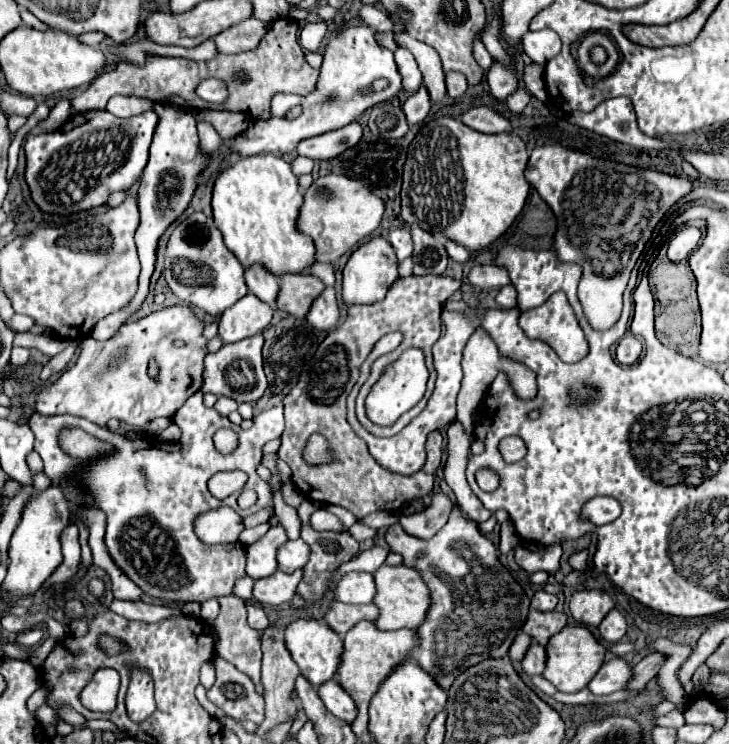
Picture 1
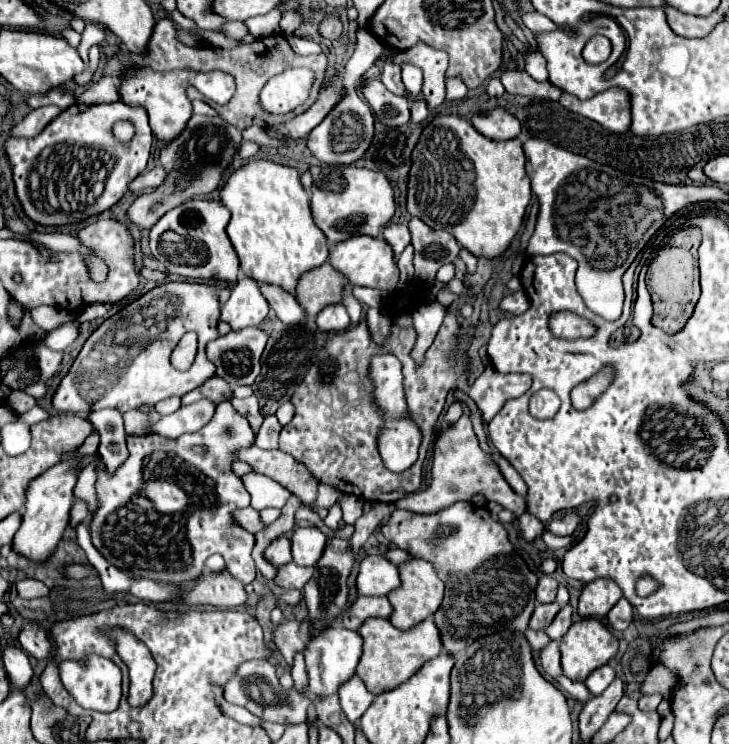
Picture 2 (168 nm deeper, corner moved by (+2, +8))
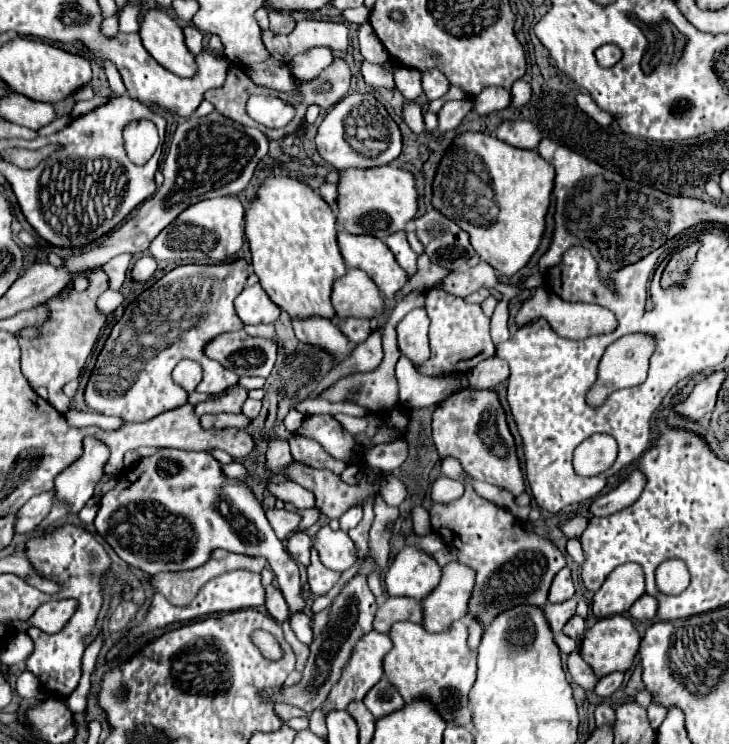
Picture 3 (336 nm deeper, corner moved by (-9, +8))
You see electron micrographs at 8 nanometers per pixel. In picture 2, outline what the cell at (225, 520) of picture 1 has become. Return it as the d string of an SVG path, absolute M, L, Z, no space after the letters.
M241 508L241 510L235 510L233 512L233 520L237 522L237 526L245 528L247 532L255 534L263 528L261 520L259 520L259 514L253 510L253 508Z

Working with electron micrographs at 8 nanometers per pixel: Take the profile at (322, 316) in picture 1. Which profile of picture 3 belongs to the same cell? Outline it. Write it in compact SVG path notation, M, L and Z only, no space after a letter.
M346 318L342 320L340 324L340 330L344 330L344 334L348 336L348 340L352 344L362 344L368 340L368 336L372 334L372 328L370 328L370 322L364 320L364 318Z

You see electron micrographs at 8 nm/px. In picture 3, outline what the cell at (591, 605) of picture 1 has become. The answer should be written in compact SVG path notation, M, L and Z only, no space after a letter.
M622 564L612 570L594 594L592 612L596 618L624 614L644 594L644 572L636 564Z

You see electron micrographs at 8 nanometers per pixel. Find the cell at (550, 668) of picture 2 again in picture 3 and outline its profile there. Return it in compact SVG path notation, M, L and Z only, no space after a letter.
M572 652L568 656L568 672L572 676L572 680L582 686L584 690L594 690L596 682L598 682L598 676L594 674L594 670L582 660L582 656L578 652Z

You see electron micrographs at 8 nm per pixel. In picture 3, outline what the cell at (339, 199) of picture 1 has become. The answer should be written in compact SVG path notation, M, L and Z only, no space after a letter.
M380 166L380 168L364 168L364 170L356 168L342 172L338 182L338 224L344 230L384 240L386 236L404 230L406 224L414 220L416 212L418 212L418 190L416 190L416 178L410 170Z

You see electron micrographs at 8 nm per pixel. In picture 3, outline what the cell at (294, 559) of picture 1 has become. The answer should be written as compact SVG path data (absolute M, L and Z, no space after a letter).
M330 526L320 528L316 538L314 538L314 546L320 552L320 560L330 570L344 572L358 562L356 546L350 540L350 536L342 530L334 532Z

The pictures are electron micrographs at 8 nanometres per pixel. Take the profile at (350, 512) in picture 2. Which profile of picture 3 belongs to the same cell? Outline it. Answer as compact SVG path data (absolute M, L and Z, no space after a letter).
M352 508L352 510L348 510L346 514L342 514L342 516L338 518L338 522L340 522L340 530L348 532L348 530L354 528L360 520L362 520L362 508Z

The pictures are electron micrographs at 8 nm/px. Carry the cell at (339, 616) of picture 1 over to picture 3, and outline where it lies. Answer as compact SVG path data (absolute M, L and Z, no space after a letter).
M388 598L376 612L374 630L388 632L394 622L402 620L422 624L422 602L414 598Z

